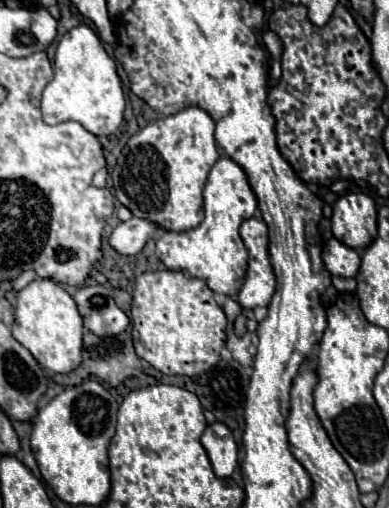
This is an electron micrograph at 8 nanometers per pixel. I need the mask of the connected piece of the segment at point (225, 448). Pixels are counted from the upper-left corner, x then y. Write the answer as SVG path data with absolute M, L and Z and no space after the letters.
M221 422L209 424L201 436L201 444L209 454L209 460L213 464L217 478L229 478L235 472L235 468L239 466L237 444L235 444L229 428Z

